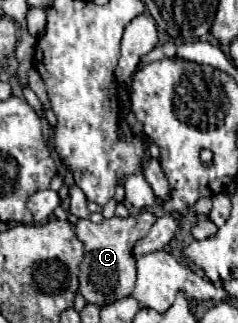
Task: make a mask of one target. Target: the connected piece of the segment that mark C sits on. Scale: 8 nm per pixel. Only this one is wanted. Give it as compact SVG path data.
M141 211L137 215L131 215L129 219L119 219L119 217L105 219L101 225L95 225L89 219L77 219L73 223L73 231L85 249L83 261L79 265L79 293L87 303L105 307L133 293L135 287L133 249L137 241L149 233L155 219L157 217L151 211Z

